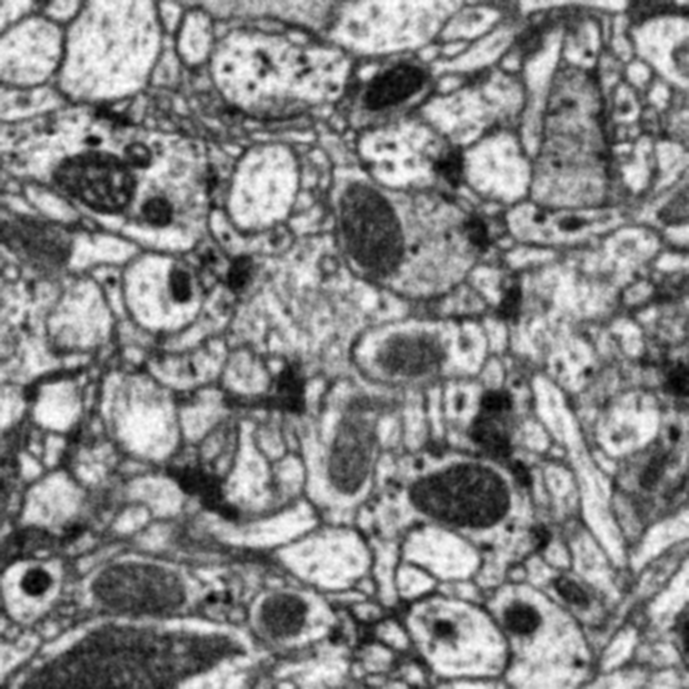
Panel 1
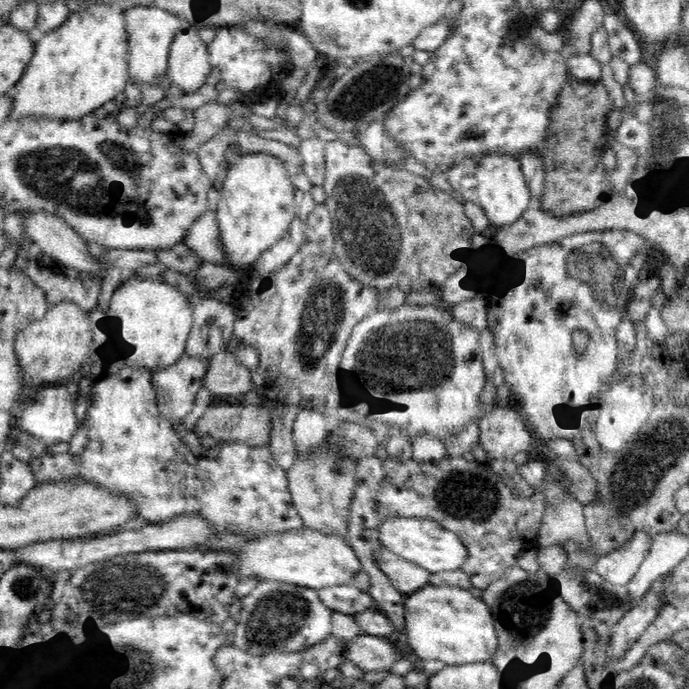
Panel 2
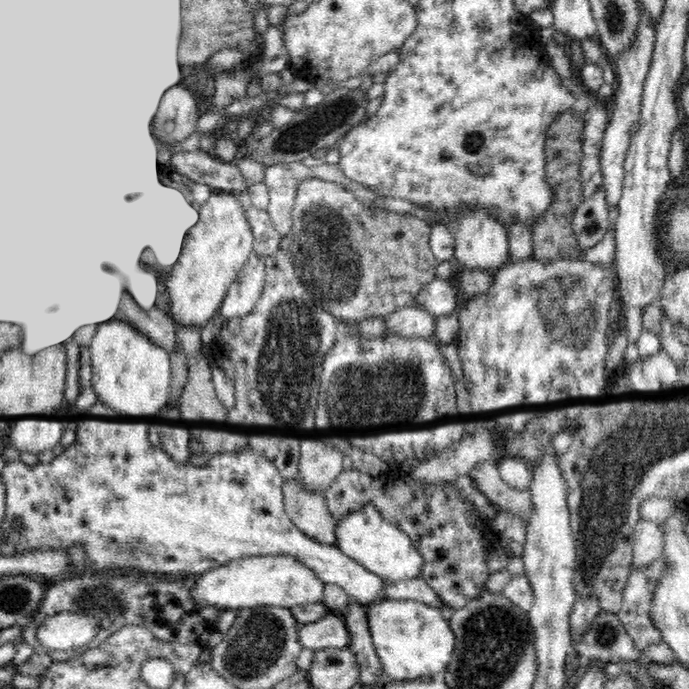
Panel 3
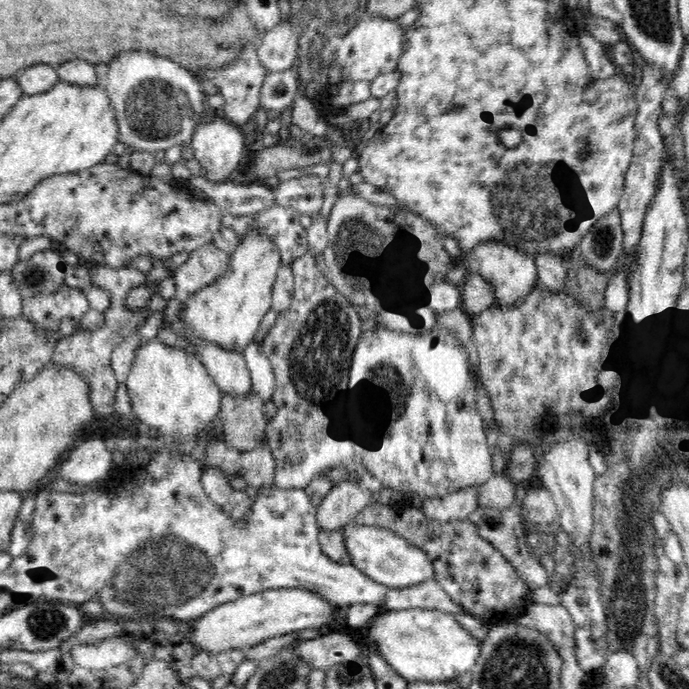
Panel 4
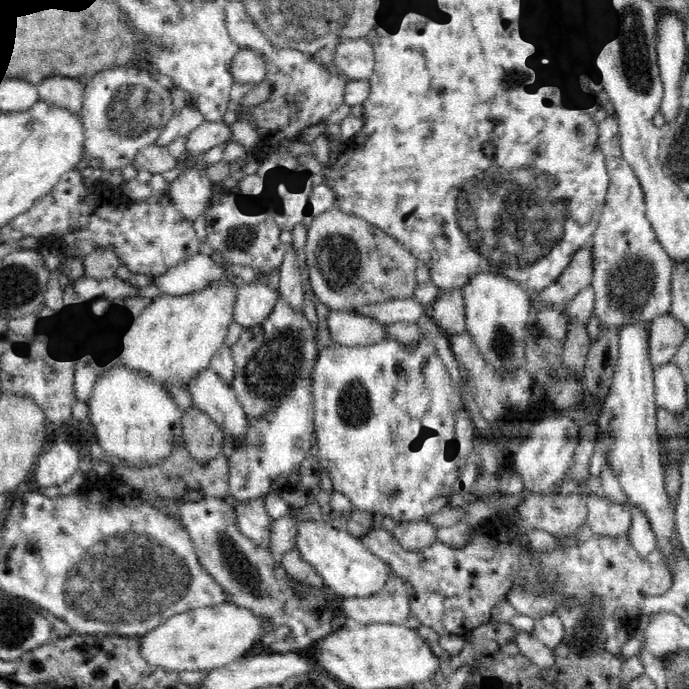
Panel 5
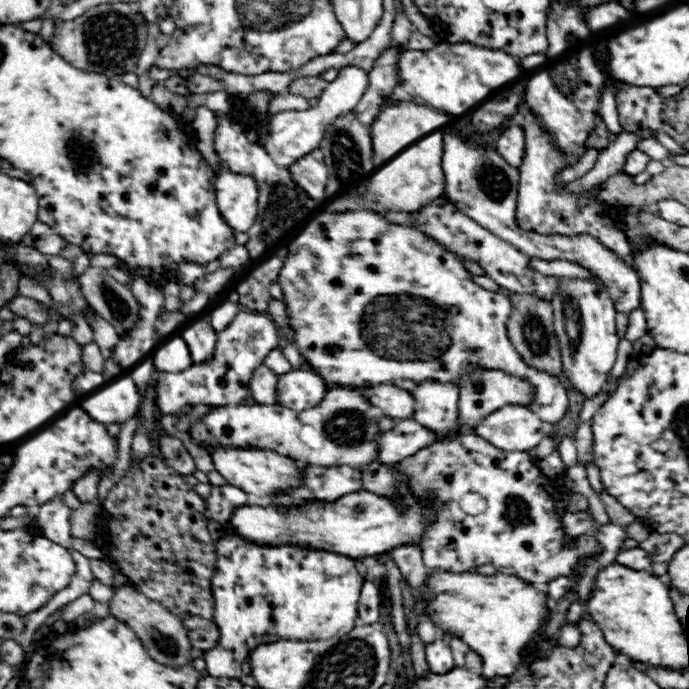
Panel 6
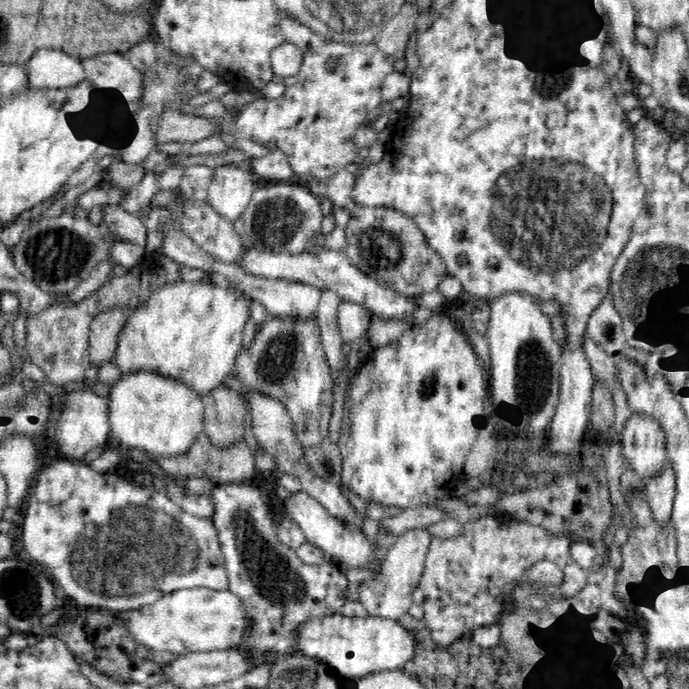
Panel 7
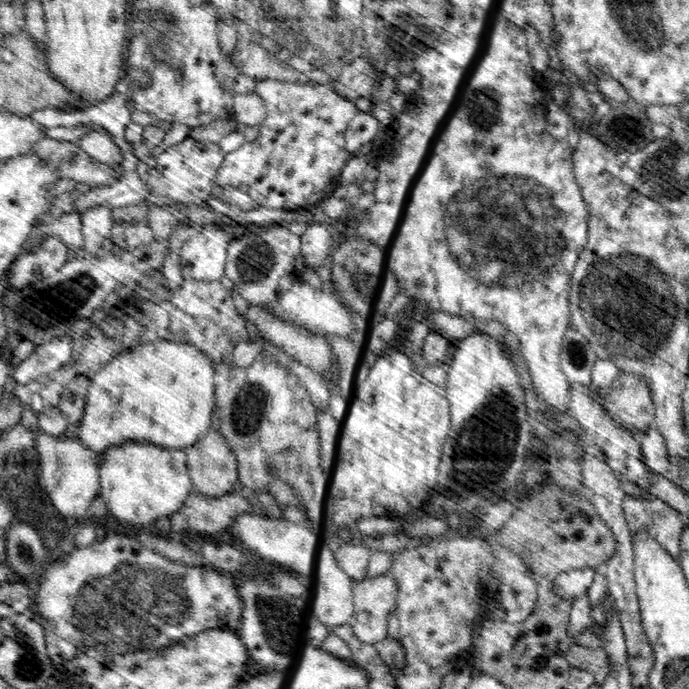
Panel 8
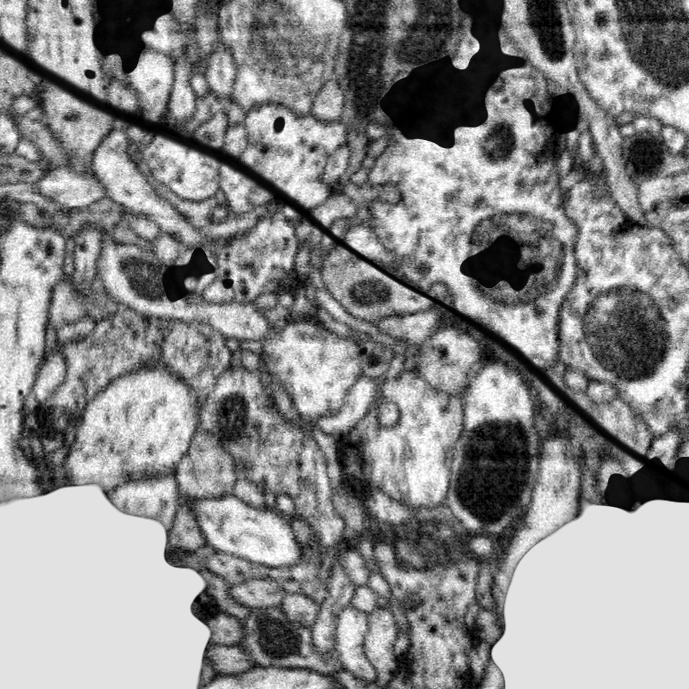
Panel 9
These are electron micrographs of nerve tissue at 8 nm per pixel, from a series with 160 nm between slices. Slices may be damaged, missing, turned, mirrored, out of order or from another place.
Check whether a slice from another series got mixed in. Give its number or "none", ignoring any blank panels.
6

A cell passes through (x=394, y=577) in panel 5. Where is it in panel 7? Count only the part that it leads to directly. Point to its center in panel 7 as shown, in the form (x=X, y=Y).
(x=389, y=594)

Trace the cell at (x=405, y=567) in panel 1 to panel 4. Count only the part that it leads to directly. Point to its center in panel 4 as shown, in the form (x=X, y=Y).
(x=157, y=549)

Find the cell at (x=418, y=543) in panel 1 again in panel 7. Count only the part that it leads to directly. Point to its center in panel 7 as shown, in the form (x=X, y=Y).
(x=346, y=546)

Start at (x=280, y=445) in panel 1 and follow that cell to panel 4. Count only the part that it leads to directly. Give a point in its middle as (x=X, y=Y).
(x=258, y=467)

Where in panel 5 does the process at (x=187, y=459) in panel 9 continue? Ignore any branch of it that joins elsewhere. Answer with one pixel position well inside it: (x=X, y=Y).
(x=202, y=437)

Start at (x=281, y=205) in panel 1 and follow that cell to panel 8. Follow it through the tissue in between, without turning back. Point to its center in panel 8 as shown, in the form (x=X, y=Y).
(x=164, y=392)

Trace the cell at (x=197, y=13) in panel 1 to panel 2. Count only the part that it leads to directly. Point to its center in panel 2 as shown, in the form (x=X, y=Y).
(x=189, y=65)

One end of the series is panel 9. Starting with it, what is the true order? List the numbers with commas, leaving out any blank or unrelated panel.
9, 8, 7, 5, 4, 3, 2, 1

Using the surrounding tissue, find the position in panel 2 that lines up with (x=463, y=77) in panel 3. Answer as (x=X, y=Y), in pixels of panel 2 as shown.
(x=486, y=70)

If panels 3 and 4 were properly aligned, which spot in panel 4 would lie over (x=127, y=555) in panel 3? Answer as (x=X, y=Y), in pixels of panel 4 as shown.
(x=160, y=570)

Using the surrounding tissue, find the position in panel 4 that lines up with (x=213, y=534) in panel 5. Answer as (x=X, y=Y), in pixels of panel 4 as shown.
(x=250, y=537)

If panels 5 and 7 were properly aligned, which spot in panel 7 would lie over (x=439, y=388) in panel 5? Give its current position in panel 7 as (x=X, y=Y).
(x=463, y=371)

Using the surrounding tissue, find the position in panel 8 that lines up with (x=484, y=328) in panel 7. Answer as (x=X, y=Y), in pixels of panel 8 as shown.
(x=444, y=339)

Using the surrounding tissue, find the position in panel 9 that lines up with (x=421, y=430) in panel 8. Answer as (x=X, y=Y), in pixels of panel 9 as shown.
(x=439, y=417)

